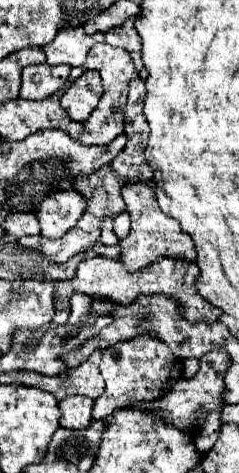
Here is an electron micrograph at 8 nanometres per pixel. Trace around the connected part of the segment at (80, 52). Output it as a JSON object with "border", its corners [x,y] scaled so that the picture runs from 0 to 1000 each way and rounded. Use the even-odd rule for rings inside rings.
{"border":[[[264,57],[213,87],[213,95],[180,99],[180,112],[197,121],[197,137],[255,137],[280,133],[297,142],[347,142],[364,108],[431,87],[431,70],[364,74],[347,57]]]}

